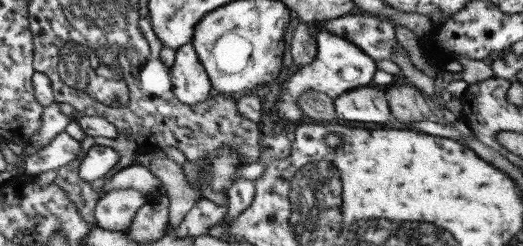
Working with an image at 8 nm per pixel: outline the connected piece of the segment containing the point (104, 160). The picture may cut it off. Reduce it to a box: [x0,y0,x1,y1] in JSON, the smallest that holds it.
[78,144,118,182]

